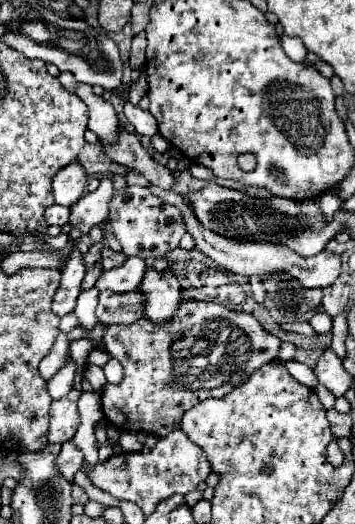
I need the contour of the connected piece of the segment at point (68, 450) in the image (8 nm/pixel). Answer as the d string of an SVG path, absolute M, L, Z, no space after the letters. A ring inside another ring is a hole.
M64 442L62 452L56 458L56 468L62 472L62 476L66 476L66 480L72 480L78 468L82 466L82 462L84 462L84 454L72 442Z

